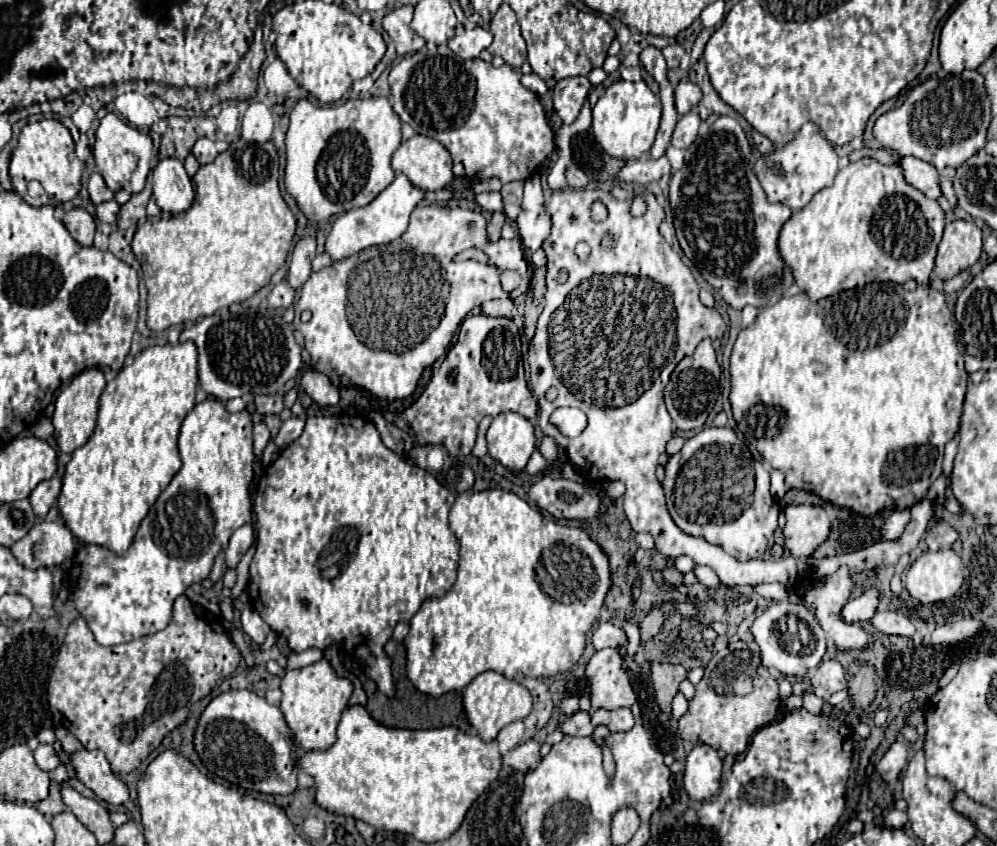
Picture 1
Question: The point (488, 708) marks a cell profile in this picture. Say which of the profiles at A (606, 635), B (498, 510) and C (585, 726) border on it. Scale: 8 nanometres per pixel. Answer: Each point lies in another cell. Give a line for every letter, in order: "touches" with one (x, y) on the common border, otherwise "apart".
A: apart
B: touches (492, 670)
C: apart

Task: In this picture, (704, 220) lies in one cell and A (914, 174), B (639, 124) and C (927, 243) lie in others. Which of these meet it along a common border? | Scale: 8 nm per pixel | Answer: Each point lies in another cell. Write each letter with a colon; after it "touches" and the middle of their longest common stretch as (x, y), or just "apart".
A: apart
B: apart
C: touches (780, 252)

